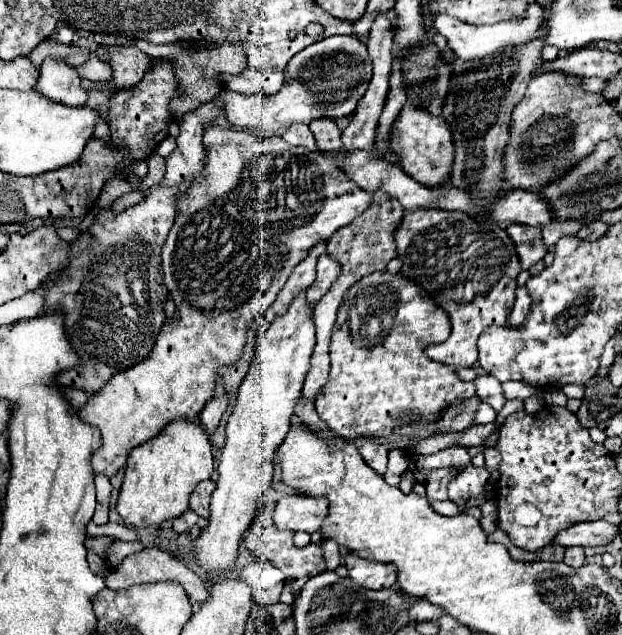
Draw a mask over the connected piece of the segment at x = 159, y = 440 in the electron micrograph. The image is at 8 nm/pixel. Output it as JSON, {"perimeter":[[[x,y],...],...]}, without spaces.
{"perimeter":[[[188,419],[170,421],[152,441],[138,445],[130,453],[116,509],[124,521],[136,527],[158,527],[188,509],[188,499],[196,483],[208,479],[212,471],[212,443],[204,427]]]}

